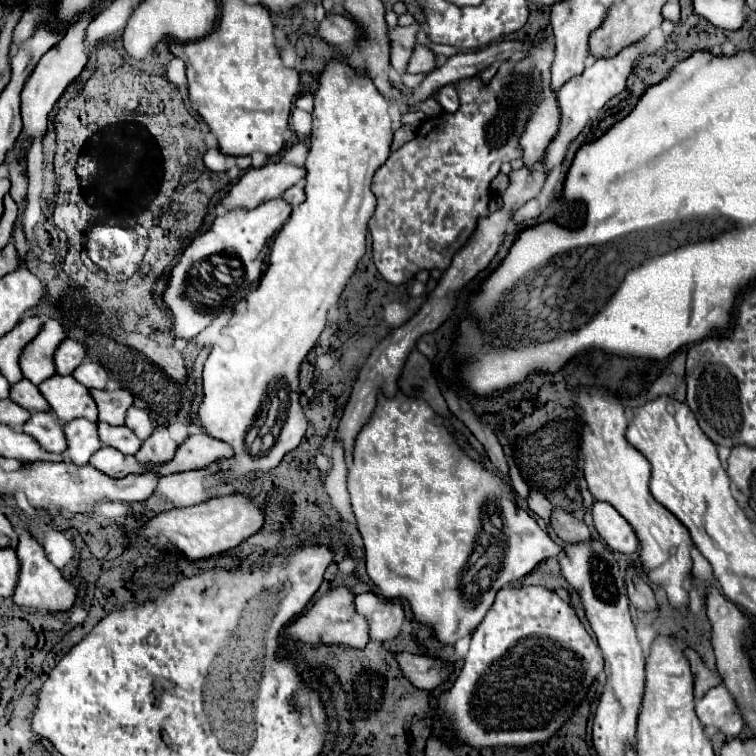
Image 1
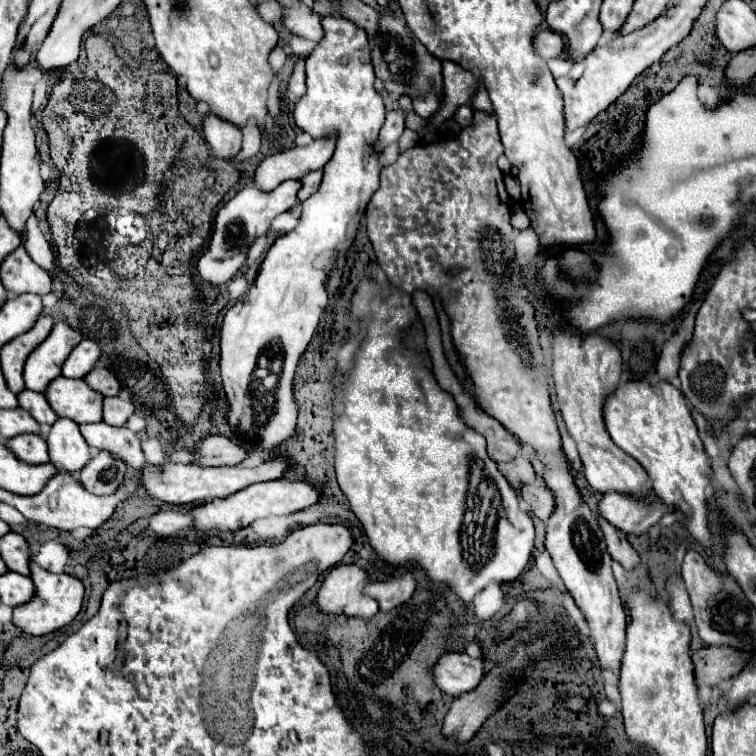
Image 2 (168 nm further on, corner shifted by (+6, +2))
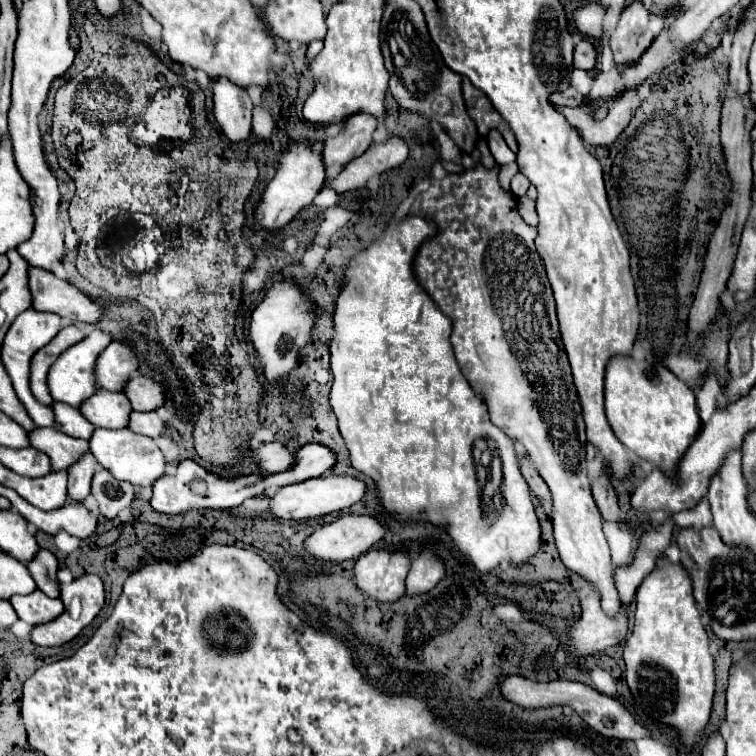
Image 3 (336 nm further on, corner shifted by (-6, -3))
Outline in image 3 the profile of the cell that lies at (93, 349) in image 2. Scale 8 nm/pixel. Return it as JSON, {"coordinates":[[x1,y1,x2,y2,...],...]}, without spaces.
{"coordinates":[[112,341,96,363,96,379,108,391,124,391,130,375,138,369,138,359,122,341]]}

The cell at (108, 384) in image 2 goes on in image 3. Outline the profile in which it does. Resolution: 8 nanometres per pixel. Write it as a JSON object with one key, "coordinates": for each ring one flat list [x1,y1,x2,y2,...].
{"coordinates":[[138,371,130,376,124,393,128,395,134,411,154,411,166,403,164,387]]}

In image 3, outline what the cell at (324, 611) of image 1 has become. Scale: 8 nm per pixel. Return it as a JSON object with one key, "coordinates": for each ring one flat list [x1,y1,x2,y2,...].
{"coordinates":[[372,549,356,561,358,587,378,601,396,601,406,593,404,579,410,571,408,551]]}

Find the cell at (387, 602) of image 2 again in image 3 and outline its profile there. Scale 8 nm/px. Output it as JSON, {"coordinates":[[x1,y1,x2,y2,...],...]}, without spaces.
{"coordinates":[[424,547,420,555,414,557,408,579,406,593,418,595,430,591,444,577,444,561,434,553,432,547]]}

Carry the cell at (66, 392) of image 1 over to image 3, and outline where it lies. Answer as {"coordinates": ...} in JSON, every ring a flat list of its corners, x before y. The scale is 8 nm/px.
{"coordinates":[[100,389,80,405,80,411,94,427,124,429,128,427,132,405,124,393]]}

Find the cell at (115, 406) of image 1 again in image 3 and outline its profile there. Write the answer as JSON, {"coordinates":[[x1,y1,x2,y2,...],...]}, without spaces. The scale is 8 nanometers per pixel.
{"coordinates":[[134,411,130,415,130,425,128,425,134,433,140,433,140,435,146,435,146,437,160,437,162,435,162,429,166,427,166,421,158,415,158,413,138,413]]}

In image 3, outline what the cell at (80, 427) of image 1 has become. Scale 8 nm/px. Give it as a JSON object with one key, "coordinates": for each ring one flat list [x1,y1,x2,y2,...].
{"coordinates":[[86,453,84,459,80,459,76,465,70,467,68,471,68,499,82,503,90,495,90,481,96,471,98,463,96,459]]}

